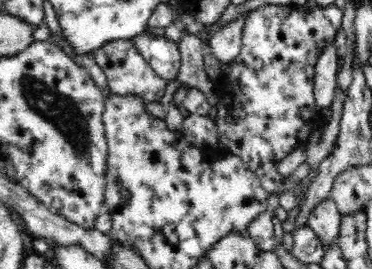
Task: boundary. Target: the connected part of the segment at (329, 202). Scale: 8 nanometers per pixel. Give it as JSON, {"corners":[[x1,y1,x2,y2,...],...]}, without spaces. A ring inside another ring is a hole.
{"corners":[[329,198,322,200,308,216,308,225,317,233,319,241,327,251,339,240,339,229,342,214,337,208,336,202]]}

